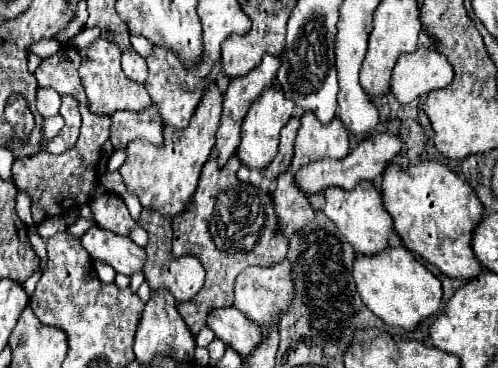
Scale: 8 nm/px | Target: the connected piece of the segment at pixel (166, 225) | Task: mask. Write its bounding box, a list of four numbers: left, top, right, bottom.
[138,210,204,302]

